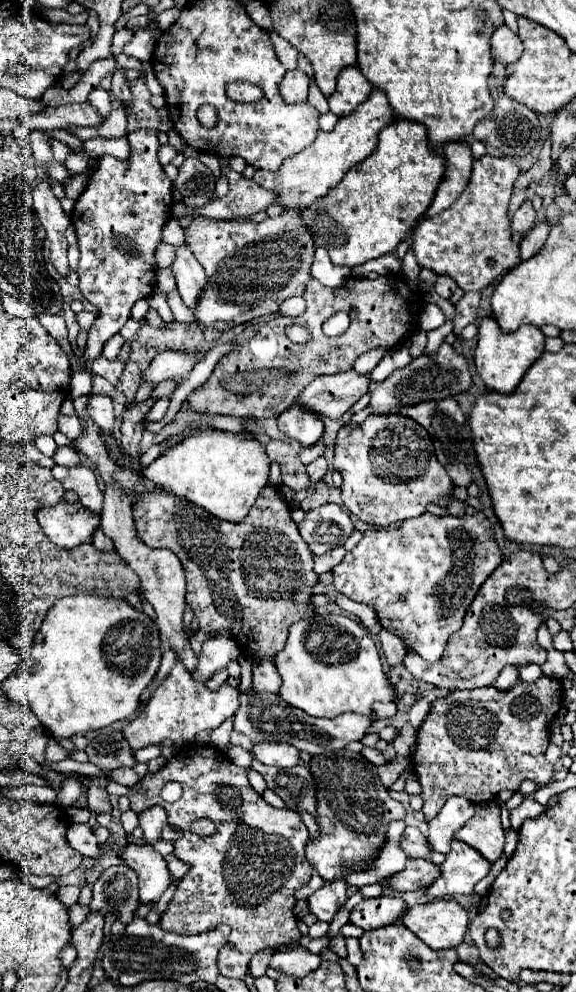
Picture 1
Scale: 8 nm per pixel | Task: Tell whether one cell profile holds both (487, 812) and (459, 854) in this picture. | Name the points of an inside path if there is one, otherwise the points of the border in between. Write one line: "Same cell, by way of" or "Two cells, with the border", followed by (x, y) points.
Two cells, with the border (455, 838), (470, 845), (471, 848), (474, 848), (484, 859), (487, 859), (492, 864)

